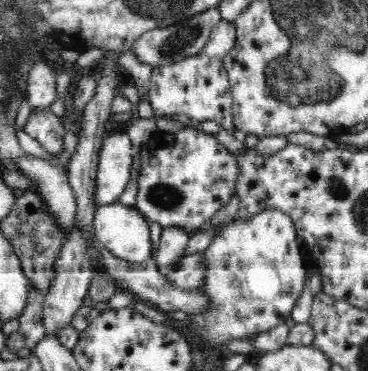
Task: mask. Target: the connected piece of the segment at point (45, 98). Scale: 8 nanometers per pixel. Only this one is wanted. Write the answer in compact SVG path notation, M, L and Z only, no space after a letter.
M44 62L37 63L29 70L27 78L28 102L32 107L49 107L57 100L57 71Z

